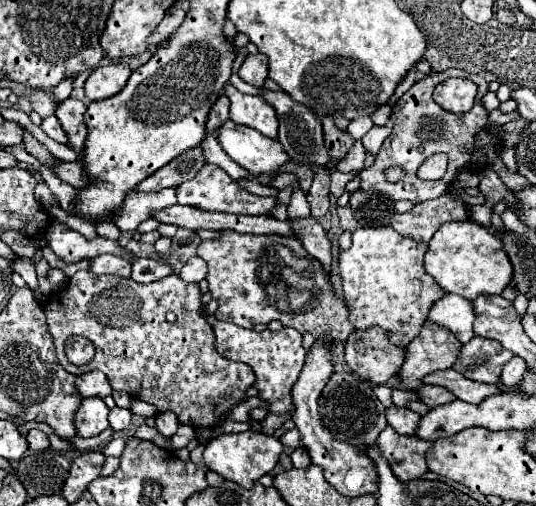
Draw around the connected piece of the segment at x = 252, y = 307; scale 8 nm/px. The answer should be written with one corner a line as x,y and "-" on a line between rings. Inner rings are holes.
223,230
219,238
203,240
197,254
209,266
205,280
209,282
211,296
219,302
215,312
217,320
243,328
279,320
283,326
291,326
301,334
309,332
315,342
323,338
331,344
345,342
353,332
347,302
327,282
323,266
295,238

